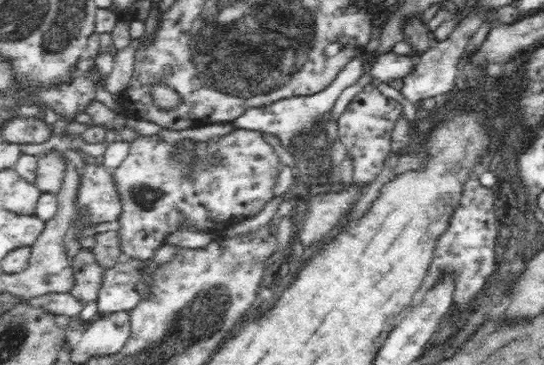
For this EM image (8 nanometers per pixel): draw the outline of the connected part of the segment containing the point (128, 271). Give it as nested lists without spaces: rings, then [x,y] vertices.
[[[122,254],[117,264],[105,269],[96,300],[100,312],[108,315],[130,311],[141,300],[147,300],[155,286],[157,270],[159,264],[152,257],[141,260]]]

